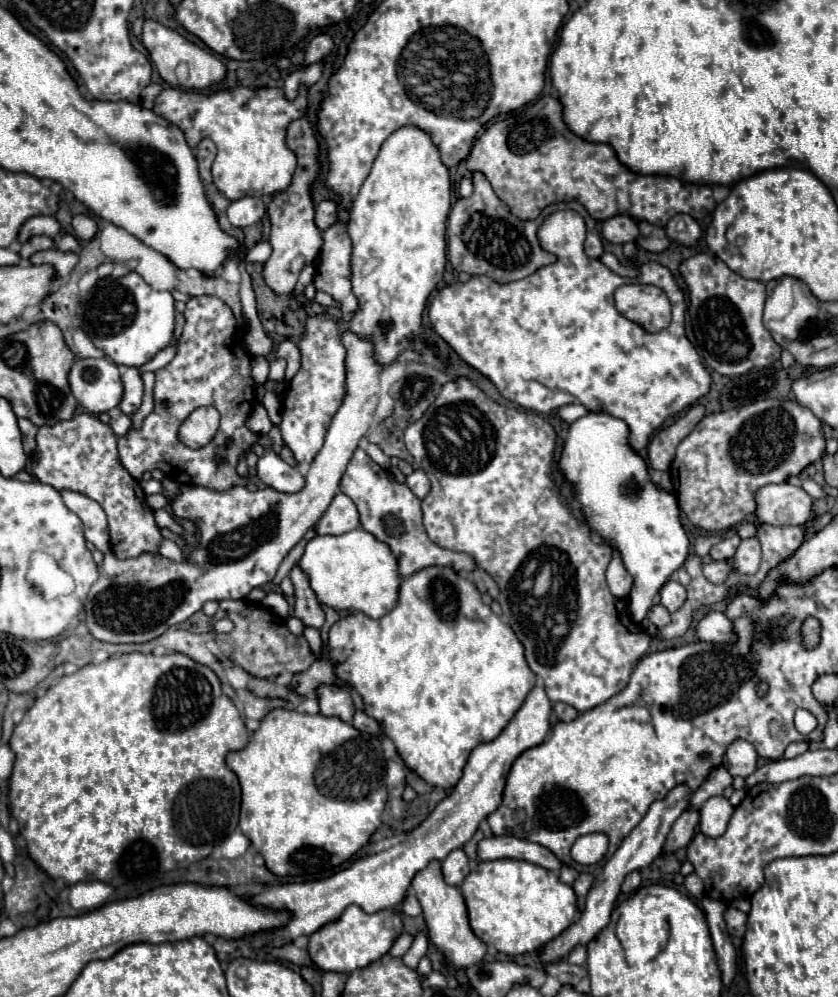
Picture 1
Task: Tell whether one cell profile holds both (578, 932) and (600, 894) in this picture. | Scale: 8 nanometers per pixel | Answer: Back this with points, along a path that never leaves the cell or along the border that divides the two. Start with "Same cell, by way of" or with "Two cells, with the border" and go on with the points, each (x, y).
Same cell, by way of (586, 935), (590, 920), (591, 906)

